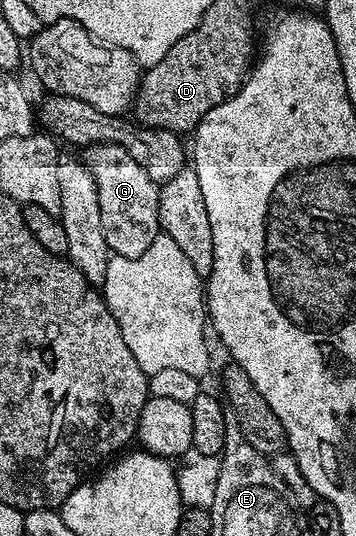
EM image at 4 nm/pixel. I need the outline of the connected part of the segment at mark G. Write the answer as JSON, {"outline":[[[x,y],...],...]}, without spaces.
{"outline":[[[90,144],[83,149],[82,163],[90,170],[98,186],[98,206],[102,206],[102,226],[109,253],[126,258],[138,258],[146,246],[161,235],[158,218],[160,190],[134,158],[120,144]]]}

